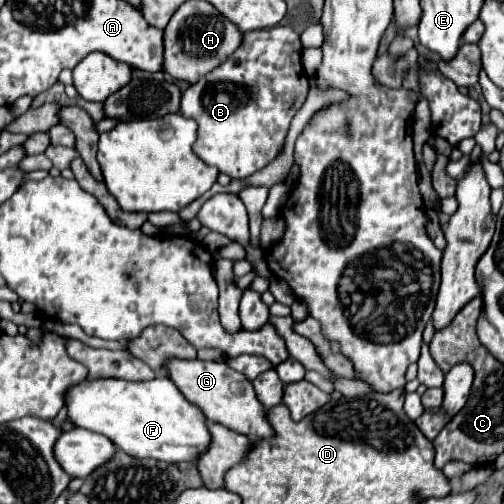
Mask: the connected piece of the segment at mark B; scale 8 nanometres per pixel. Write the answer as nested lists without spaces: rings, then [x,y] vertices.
[[[283,25],[243,33],[243,43],[239,45],[239,49],[231,57],[227,57],[223,65],[201,77],[183,93],[181,113],[199,123],[197,141],[193,149],[207,165],[215,165],[221,173],[227,173],[231,179],[245,179],[269,165],[277,157],[287,137],[291,119],[305,103],[309,91],[299,51],[299,35]]]

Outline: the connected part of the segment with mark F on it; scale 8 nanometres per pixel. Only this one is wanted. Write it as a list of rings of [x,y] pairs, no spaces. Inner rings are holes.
[[[117,377],[109,379],[85,379],[71,385],[65,393],[67,419],[83,429],[105,435],[117,449],[131,457],[151,457],[167,463],[195,461],[199,451],[209,445],[209,431],[205,417],[187,403],[167,377],[155,377],[151,381],[125,381]]]

